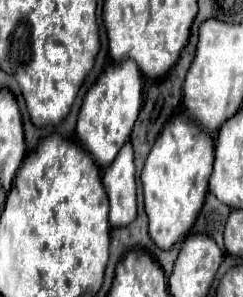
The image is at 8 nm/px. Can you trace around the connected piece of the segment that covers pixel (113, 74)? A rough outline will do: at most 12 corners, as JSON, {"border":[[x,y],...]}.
{"border":[[134,61],[84,95],[76,135],[106,169],[142,107]]}

